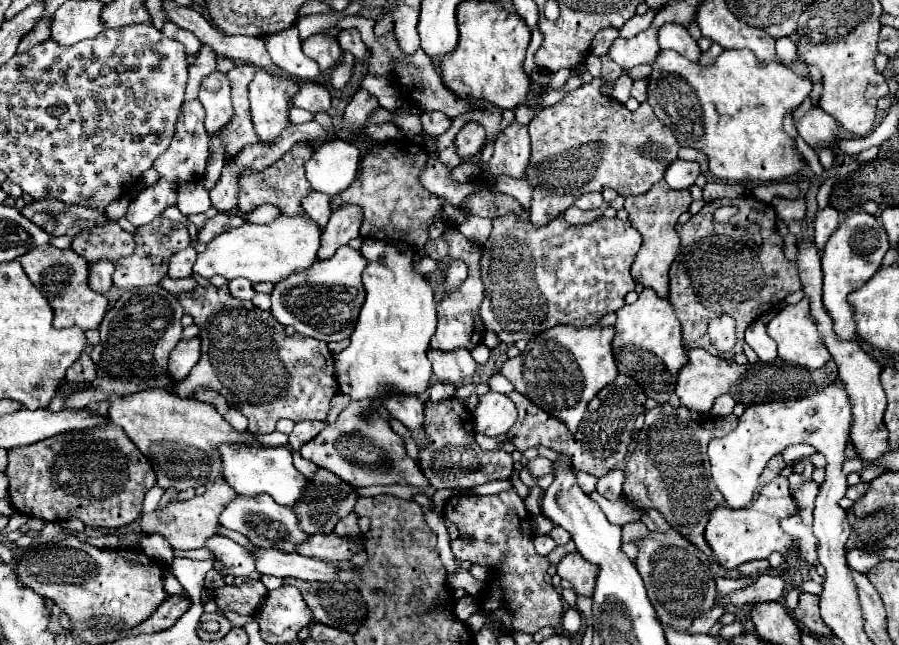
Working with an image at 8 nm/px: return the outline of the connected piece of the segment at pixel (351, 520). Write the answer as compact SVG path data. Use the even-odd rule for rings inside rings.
M351 512L349 516L345 516L345 518L341 518L339 522L337 522L337 526L335 526L335 532L339 532L339 534L343 534L343 536L359 536L361 532L359 532L359 526L357 526L357 514L355 512Z

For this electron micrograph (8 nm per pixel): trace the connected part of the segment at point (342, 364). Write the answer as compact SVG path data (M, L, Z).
M367 238L367 240L363 240L363 244L361 244L361 248L359 248L359 250L361 250L363 258L369 262L369 264L367 264L367 268L363 270L363 278L361 278L361 280L363 280L363 286L365 286L365 302L363 302L363 308L361 308L361 312L359 312L357 326L355 326L355 330L353 330L353 334L351 334L351 344L349 344L341 354L335 354L335 376L337 376L339 388L341 388L341 392L349 394L349 396L351 396L351 400L371 398L373 402L379 402L379 400L381 400L381 396L383 396L385 392L423 394L423 392L427 390L427 384L429 384L429 378L431 378L431 362L427 360L427 348L429 348L429 340L431 340L431 336L435 334L435 328L437 328L435 292L433 292L433 288L431 288L429 280L427 280L423 274L419 274L419 272L415 272L415 270L413 270L413 262L415 262L413 254L407 254L407 252L405 252L403 248L399 248L397 244L387 242L387 240L373 240L373 238Z

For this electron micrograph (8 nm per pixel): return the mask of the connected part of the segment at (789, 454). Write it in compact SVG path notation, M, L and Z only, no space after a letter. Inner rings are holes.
M798 444L785 448L781 455L787 465L792 465L798 458L802 456L810 456L808 453L810 450L812 450L811 446Z

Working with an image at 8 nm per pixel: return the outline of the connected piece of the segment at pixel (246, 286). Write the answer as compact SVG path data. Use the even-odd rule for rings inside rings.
M235 278L229 282L229 292L231 296L239 298L239 300L251 300L253 298L253 288L251 288L251 282L249 280L243 280L243 278Z

